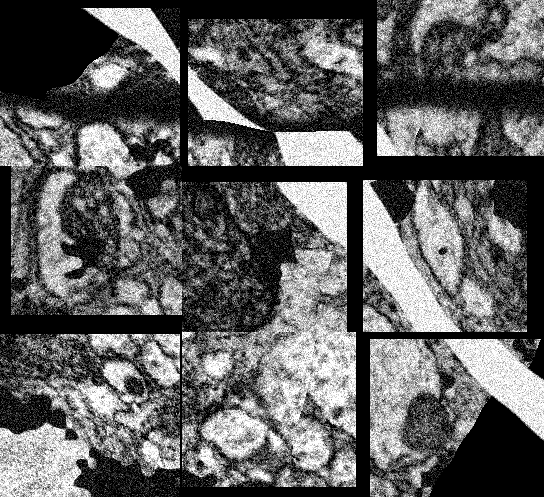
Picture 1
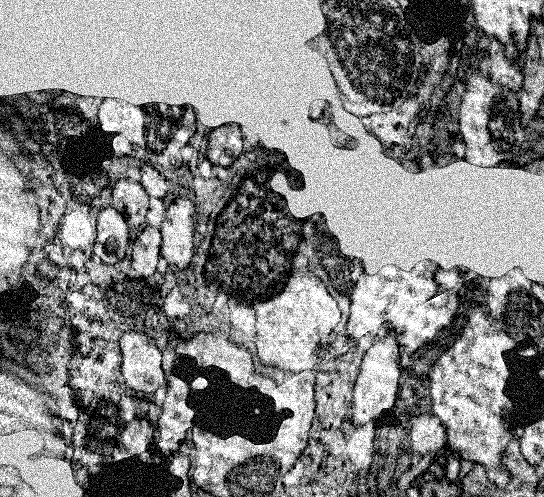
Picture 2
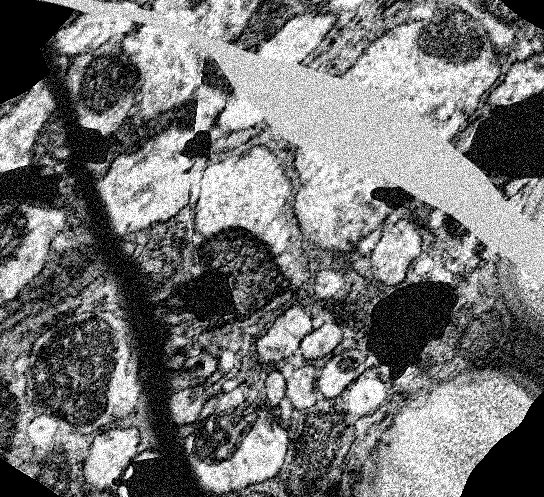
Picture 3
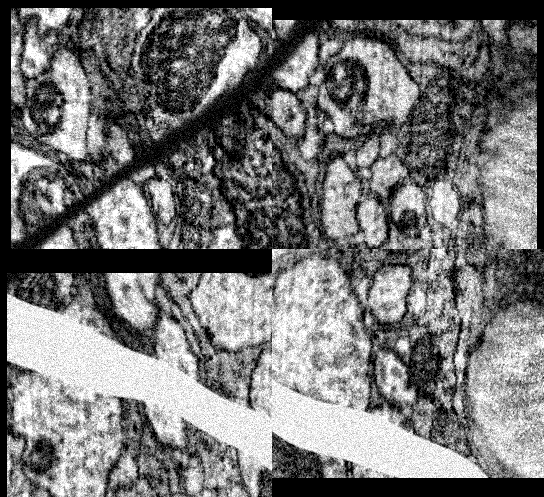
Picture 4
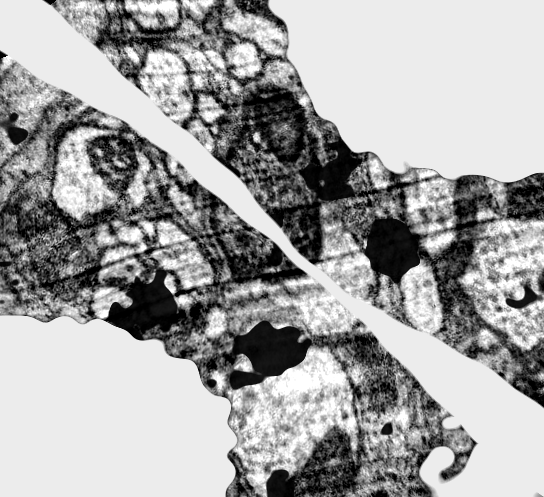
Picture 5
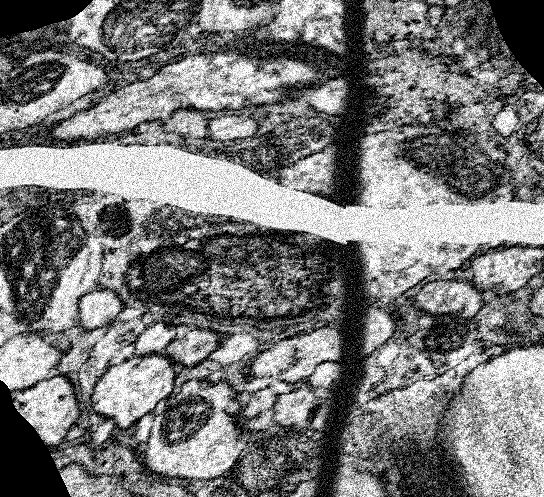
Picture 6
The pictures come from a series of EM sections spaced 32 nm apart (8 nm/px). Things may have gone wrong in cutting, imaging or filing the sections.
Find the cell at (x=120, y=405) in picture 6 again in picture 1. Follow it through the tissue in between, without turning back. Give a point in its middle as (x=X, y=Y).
(x=105, y=162)

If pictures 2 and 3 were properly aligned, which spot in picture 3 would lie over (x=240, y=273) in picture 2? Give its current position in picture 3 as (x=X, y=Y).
(x=258, y=265)

